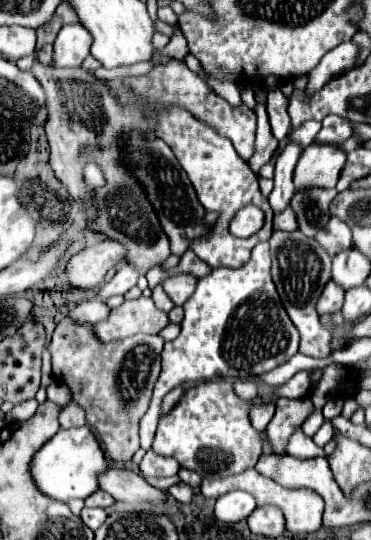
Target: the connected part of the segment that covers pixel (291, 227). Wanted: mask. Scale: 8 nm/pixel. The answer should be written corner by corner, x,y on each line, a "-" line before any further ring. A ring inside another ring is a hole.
291,207
283,209
281,213
275,213
273,229
275,231
295,231
297,229
297,219
295,219
295,213

